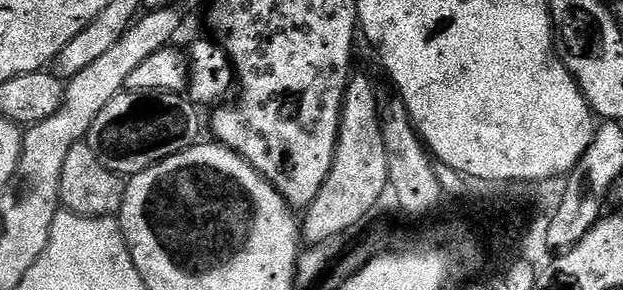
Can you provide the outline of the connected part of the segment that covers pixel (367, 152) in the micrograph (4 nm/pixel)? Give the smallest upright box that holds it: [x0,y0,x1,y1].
[301,72,389,244]

